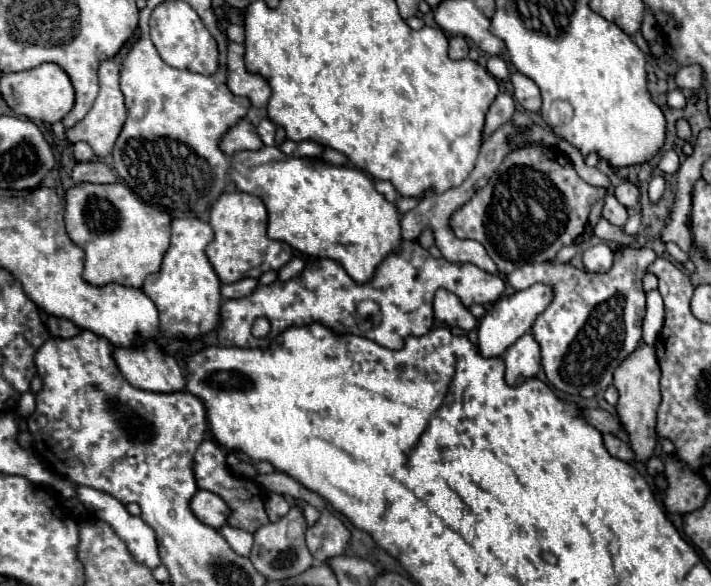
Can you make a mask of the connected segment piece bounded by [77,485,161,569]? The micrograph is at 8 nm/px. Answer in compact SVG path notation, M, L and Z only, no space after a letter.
M79 485L77 487L77 497L79 501L101 521L109 523L113 527L113 531L119 535L119 539L123 539L123 543L127 545L127 549L131 551L131 555L135 557L135 561L155 569L157 565L161 565L161 559L159 559L159 549L157 549L157 539L155 539L155 531L141 519L141 517L135 517L131 515L123 503L119 503L115 497L103 493L103 491L97 491L97 489L91 489L91 487L83 487Z

